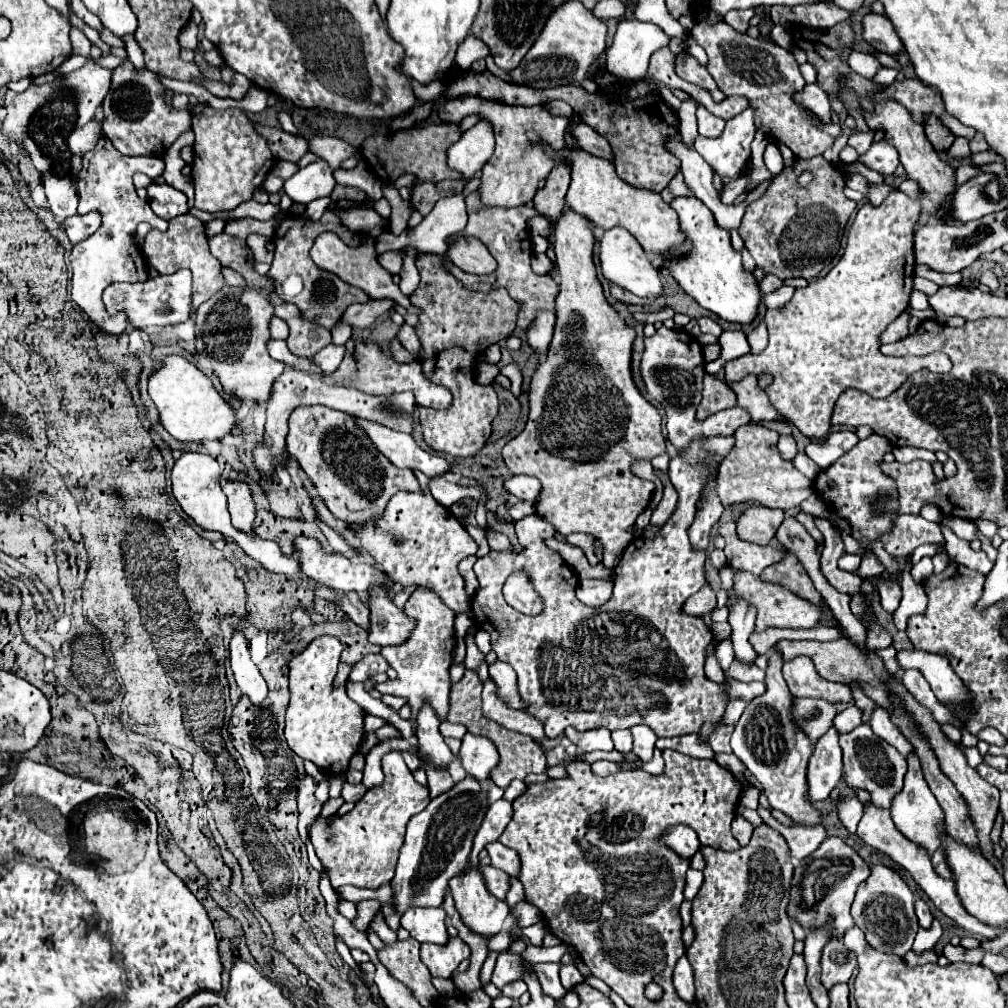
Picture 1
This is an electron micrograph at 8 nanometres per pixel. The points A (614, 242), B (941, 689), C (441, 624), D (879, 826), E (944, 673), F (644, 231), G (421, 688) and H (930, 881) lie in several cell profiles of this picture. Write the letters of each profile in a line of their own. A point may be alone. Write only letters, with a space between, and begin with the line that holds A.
A
B E
C G
D H
F

